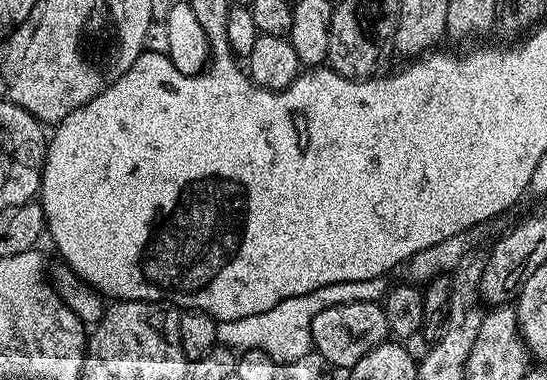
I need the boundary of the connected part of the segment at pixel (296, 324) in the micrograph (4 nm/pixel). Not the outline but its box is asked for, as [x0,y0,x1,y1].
[216,277,389,364]

